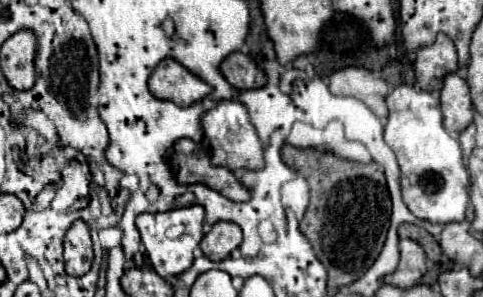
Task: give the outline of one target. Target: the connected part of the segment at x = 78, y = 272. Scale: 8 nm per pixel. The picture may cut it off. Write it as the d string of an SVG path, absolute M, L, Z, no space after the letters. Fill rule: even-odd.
M76 220L64 238L64 266L68 276L84 276L92 264L92 240L84 220Z

